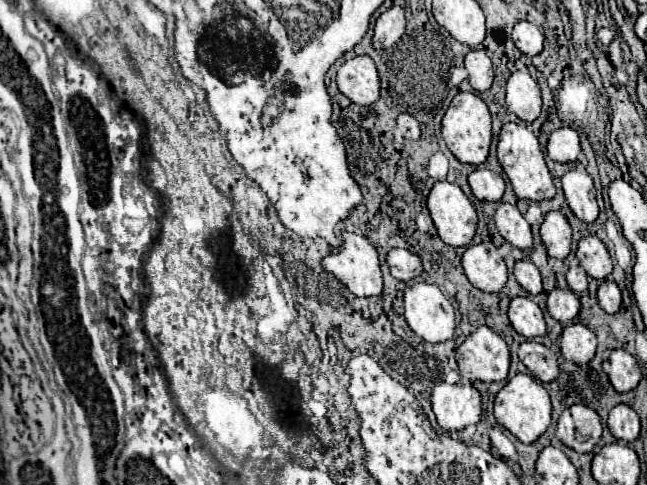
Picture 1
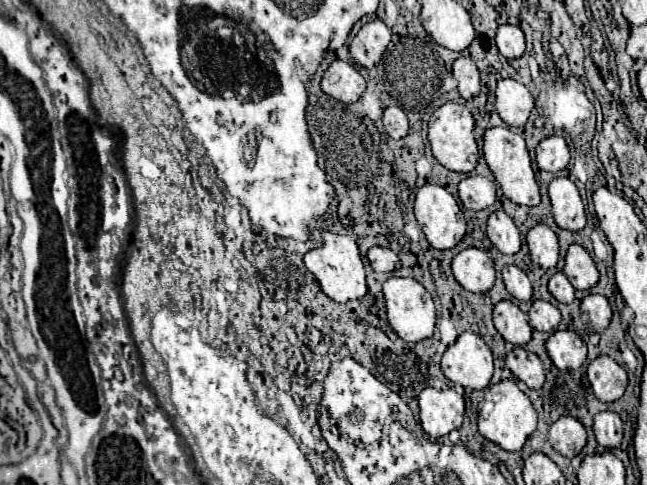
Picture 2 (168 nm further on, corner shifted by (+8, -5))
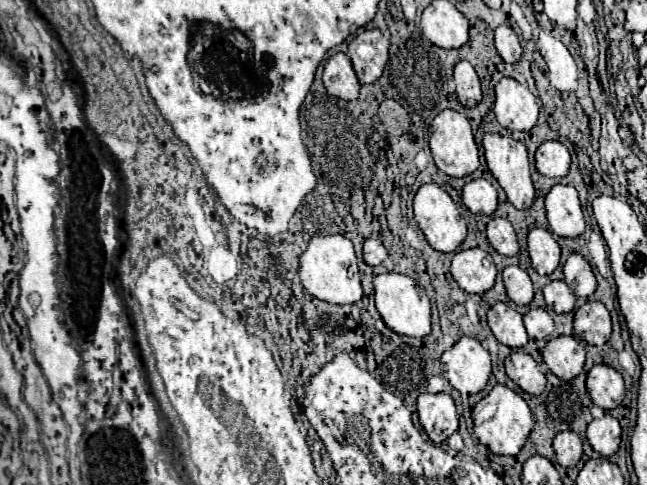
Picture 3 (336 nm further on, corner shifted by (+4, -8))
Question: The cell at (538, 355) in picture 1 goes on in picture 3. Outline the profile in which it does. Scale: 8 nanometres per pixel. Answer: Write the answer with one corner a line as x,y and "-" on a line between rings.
514,350
506,360
506,374
508,378
518,384
526,394
542,394
546,388
546,376
540,372
536,360
522,352
522,350

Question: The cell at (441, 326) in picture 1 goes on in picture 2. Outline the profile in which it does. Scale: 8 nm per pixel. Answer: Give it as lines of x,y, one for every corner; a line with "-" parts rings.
390,277
384,283
384,299
386,299
386,311
388,311
388,323
392,329
404,339
418,343
422,339
428,339
434,335
436,329
436,305
432,301
432,295
416,281
416,279
402,279
402,277

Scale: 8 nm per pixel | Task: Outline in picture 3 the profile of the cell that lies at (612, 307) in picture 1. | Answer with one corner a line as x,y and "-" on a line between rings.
588,300
574,314
574,332
592,346
604,346
612,334
612,322
602,302

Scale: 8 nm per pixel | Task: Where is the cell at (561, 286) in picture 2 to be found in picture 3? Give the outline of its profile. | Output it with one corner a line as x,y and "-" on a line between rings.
554,280
548,282
542,290
544,294
544,302
550,310
554,310
556,314
568,314
574,310
576,304
576,296
574,292
568,288
568,284
564,280

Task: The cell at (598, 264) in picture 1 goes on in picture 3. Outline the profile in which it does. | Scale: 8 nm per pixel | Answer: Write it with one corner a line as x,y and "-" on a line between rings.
572,254
564,264
564,280
576,296
592,296
596,290
596,278
590,264
580,256

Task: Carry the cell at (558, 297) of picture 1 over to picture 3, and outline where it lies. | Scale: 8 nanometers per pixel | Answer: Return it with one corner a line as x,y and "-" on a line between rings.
532,308
526,312
526,332
530,338
542,340
554,332
554,320
544,308

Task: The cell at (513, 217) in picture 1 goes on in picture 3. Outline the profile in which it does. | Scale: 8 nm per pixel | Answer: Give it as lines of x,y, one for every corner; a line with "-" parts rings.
492,218
486,228
486,236
490,246
502,256
516,256
518,254
518,238
512,224
506,218

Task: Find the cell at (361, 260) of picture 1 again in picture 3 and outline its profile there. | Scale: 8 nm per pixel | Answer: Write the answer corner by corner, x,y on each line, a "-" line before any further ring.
314,236
308,242
308,248
298,258
300,268
298,276
302,286
318,300
330,304
354,304
362,298
362,284
356,266
356,252
352,242
346,236

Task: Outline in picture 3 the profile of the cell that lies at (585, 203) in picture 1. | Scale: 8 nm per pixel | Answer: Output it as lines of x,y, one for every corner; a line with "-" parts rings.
552,186
546,194
546,218
556,236
576,238
584,232
586,222
574,186

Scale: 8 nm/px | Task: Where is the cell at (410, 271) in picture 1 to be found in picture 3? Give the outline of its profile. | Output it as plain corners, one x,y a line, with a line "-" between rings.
366,240
362,254
364,254
364,262
370,266
378,266
388,258
388,250
382,246
380,240

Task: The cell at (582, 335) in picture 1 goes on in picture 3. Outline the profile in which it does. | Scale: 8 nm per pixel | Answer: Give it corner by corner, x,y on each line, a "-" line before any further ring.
558,336
542,350
542,358
548,370
562,380
572,380
582,372
584,356
584,344
574,336

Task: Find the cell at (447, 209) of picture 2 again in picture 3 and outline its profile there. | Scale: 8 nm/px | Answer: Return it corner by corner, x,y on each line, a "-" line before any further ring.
424,184
414,196
414,220
428,244
438,252
454,252
466,238
466,222
448,196
436,184

